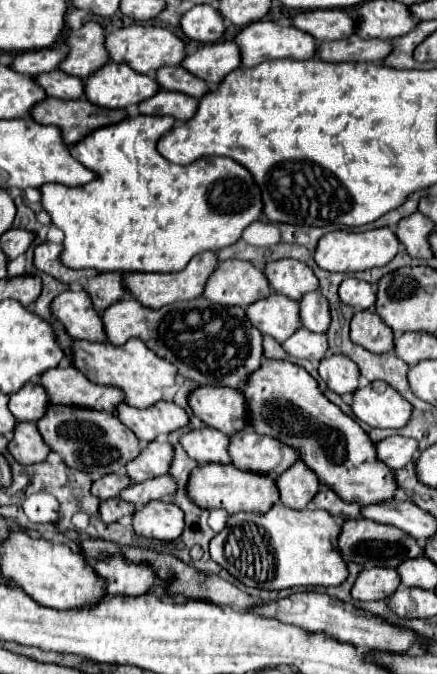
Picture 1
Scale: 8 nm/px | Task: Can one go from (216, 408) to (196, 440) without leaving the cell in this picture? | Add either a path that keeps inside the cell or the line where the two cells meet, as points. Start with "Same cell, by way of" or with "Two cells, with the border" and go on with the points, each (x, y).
Two cells, with the border (206, 426), (211, 427), (212, 429), (217, 429), (218, 431), (224, 433), (224, 435), (230, 436)

